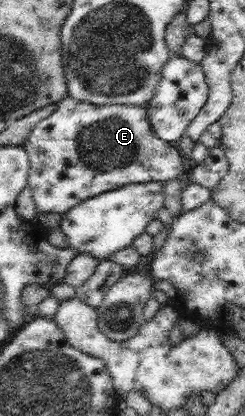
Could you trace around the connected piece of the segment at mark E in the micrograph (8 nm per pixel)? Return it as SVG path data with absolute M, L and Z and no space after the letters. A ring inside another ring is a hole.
M68 96L68 98L63 98L63 100L60 100L60 102L57 103L55 111L49 117L46 117L46 119L40 121L32 130L30 130L30 133L28 134L26 140L24 140L22 146L26 150L29 157L29 176L27 186L32 191L33 200L35 201L38 211L44 213L56 212L63 214L65 211L72 209L85 199L101 195L105 192L110 192L115 188L120 188L121 186L128 184L142 184L154 181L161 182L164 185L172 179L177 179L178 176L184 173L190 166L187 160L183 157L183 153L177 145L169 141L164 141L153 132L149 123L146 106L134 106L129 104L100 106L94 105L90 102L74 99L72 96Z

